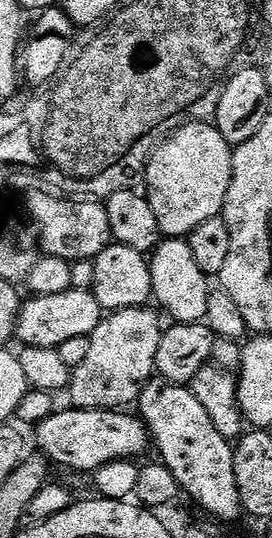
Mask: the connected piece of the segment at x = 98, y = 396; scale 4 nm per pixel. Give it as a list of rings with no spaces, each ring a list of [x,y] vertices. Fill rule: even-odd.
[[[146,306],[107,313],[90,333],[88,357],[73,367],[69,405],[76,410],[118,410],[137,403],[143,386],[155,377],[156,348],[160,348],[163,329],[164,323]]]

